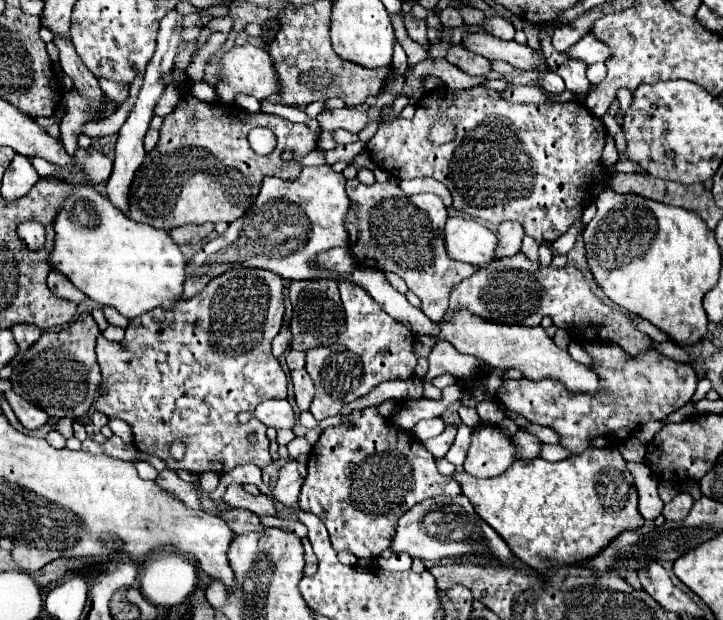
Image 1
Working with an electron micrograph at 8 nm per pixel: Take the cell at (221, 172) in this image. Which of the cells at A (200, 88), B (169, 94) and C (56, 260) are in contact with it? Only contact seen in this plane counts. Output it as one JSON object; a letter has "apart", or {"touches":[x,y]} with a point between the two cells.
{"A":{"touches":[196,97]},"B":{"touches":[176,105]},"C":{"touches":[147,223]}}

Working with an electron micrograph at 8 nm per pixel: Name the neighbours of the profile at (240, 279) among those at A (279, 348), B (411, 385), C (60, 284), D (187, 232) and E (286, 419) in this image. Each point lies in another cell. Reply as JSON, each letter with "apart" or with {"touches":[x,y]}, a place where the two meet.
{"A":{"touches":[271,342]},"B":"apart","C":"apart","D":"apart","E":{"touches":[253,411]}}

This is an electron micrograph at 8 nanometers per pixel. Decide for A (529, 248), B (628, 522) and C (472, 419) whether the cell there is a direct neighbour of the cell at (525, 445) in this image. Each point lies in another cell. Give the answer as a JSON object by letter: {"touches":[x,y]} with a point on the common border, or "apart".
{"A":"apart","B":{"touches":[528,459]},"C":"apart"}

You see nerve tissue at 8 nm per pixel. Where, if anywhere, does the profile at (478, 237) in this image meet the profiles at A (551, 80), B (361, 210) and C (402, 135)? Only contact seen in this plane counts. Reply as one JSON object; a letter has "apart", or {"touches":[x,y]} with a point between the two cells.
{"A":"apart","B":{"touches":[447,250]},"C":{"touches":[476,219]}}

